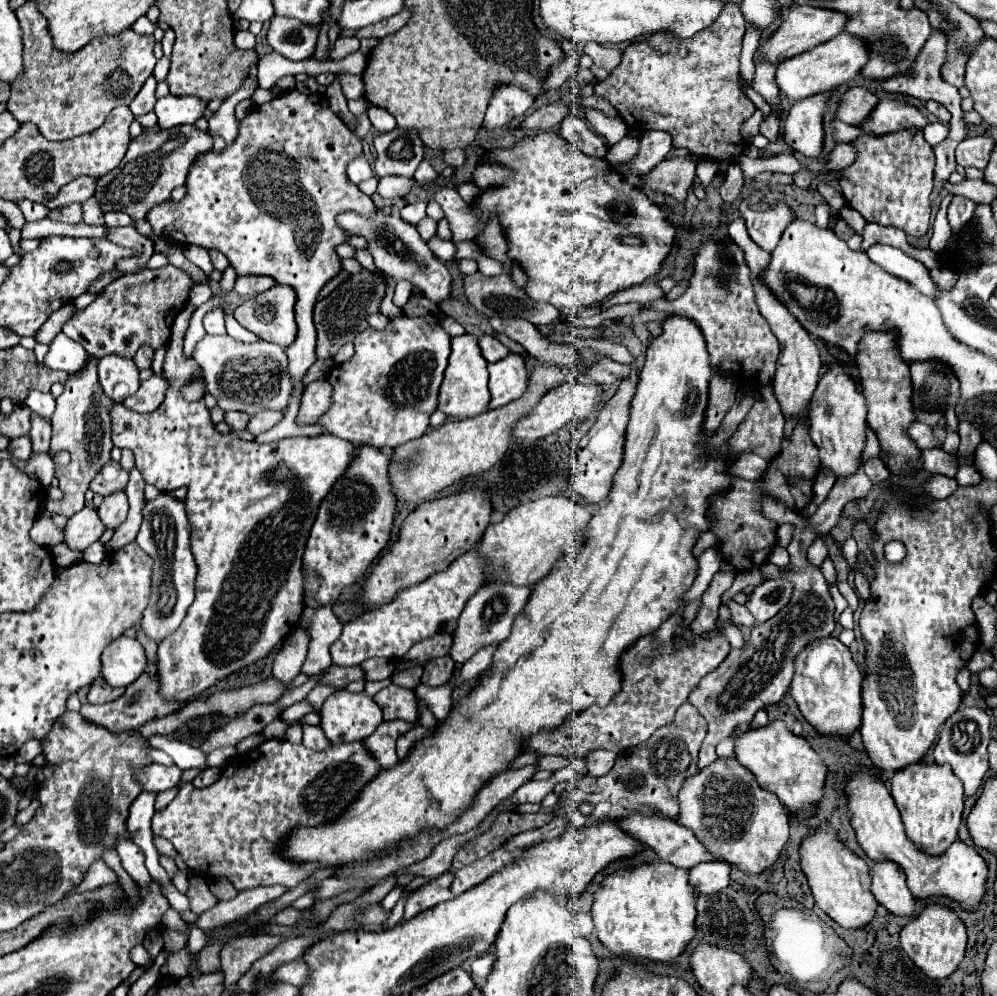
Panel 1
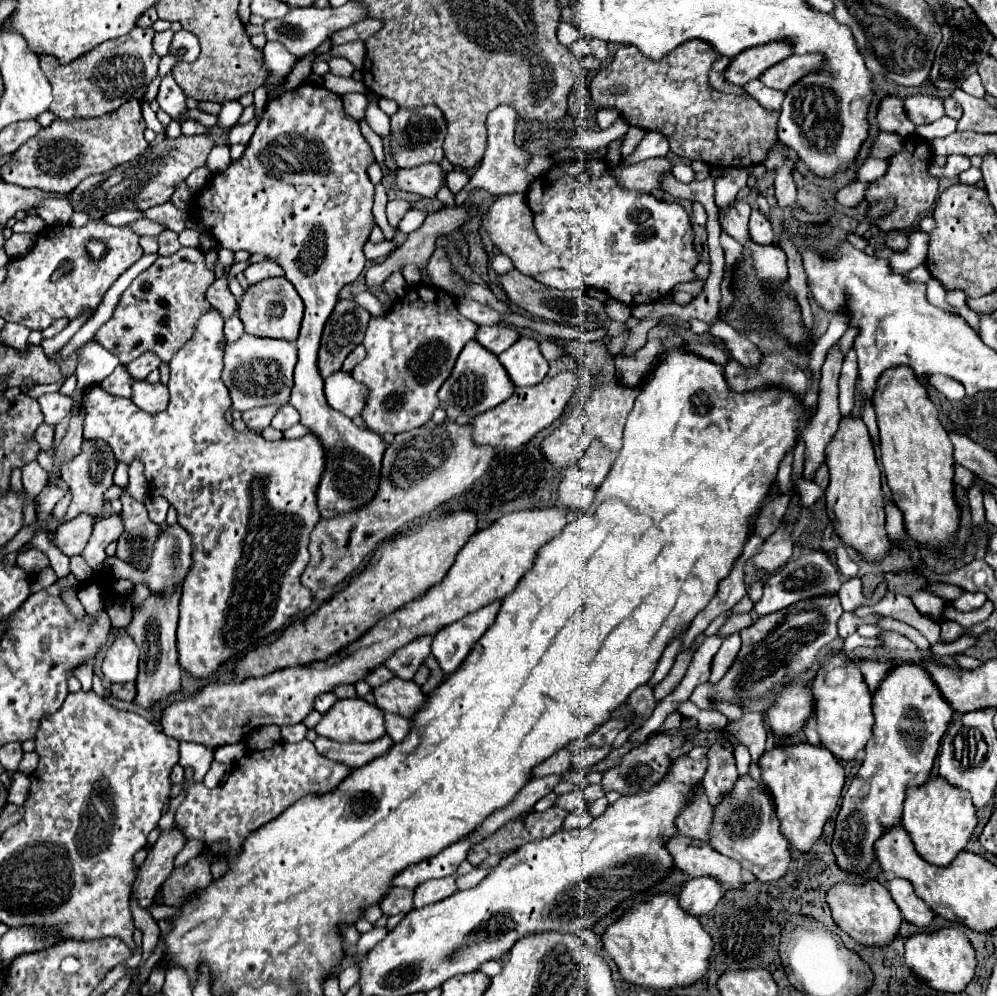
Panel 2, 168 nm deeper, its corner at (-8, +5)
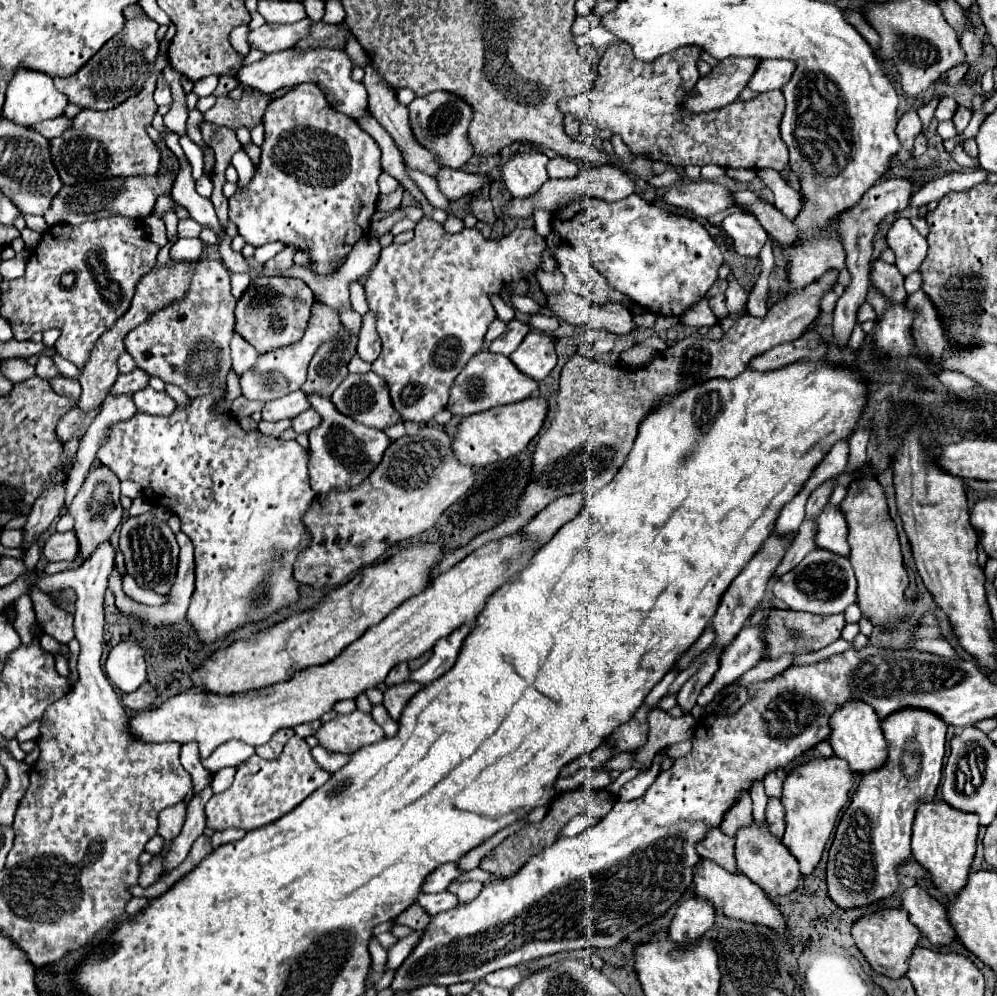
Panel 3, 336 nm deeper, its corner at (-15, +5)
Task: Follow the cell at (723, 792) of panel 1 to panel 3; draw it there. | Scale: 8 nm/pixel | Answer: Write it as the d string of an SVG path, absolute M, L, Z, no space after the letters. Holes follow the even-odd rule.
M751 822L749 826L743 826L735 832L735 858L739 864L739 870L747 874L757 886L761 886L767 896L777 896L777 894L789 894L797 888L799 882L799 864L795 856L785 848L779 836L771 832L771 826L767 822Z

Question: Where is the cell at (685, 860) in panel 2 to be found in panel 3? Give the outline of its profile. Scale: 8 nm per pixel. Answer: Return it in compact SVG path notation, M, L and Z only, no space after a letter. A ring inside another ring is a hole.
M699 860L693 872L693 888L695 894L703 900L711 900L715 908L721 908L725 916L729 918L739 918L745 922L755 922L755 924L765 924L777 932L785 930L785 922L781 912L773 906L773 902L767 898L767 894L743 872L727 872L725 868L719 868L719 864L711 864L709 860Z

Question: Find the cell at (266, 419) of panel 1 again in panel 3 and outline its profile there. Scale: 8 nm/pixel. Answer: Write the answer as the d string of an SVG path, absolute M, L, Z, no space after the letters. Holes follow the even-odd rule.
M309 408L307 412L301 412L299 416L295 416L295 418L291 420L291 428L293 428L297 434L299 434L299 432L311 432L311 428L315 428L319 422L321 422L319 414L317 414L313 408Z

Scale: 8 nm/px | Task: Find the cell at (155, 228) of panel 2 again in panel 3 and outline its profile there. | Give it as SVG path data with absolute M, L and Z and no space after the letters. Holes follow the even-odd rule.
M187 218L187 220L179 220L177 230L179 230L179 238L199 238L201 224L195 222L193 218Z

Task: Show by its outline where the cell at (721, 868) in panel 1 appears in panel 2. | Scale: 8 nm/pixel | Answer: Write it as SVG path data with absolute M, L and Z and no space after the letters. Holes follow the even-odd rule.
M692 878L680 892L680 908L690 916L708 914L722 898L722 888L712 878Z

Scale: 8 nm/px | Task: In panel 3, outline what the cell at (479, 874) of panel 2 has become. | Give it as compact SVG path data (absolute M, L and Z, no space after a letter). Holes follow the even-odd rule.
M451 882L451 884L449 884L449 892L457 894L461 904L473 900L473 898L479 894L481 888L483 888L481 882Z

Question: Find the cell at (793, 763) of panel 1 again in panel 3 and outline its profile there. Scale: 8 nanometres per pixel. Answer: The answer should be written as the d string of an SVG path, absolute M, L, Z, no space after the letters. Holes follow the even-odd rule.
M837 756L831 758L811 758L797 764L783 780L781 802L785 806L785 834L783 844L797 858L801 874L809 876L821 860L825 842L829 840L835 820L849 800L849 790L853 788L853 774L849 764Z

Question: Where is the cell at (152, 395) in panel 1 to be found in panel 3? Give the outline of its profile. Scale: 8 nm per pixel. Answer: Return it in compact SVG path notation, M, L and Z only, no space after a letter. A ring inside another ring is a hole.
M145 386L143 390L133 394L135 406L139 412L147 412L147 414L159 414L159 416L169 416L175 410L175 400L163 390L157 392L151 386Z

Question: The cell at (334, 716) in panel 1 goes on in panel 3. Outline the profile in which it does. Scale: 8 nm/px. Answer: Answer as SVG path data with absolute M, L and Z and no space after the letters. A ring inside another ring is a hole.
M355 710L351 714L339 714L333 720L325 722L317 730L317 740L323 748L331 752L353 754L367 744L381 742L385 738L383 728L371 720L369 714Z

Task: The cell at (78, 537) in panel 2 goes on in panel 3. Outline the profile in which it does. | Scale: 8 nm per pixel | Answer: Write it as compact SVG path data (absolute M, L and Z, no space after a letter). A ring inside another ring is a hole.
M73 530L69 532L55 532L43 546L43 556L49 562L59 560L75 560L79 556L79 540Z

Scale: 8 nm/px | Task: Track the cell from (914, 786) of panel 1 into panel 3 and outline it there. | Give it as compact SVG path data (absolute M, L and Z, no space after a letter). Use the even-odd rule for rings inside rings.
M933 800L929 804L923 804L919 806L919 812L915 812L913 840L911 840L913 858L923 868L927 868L933 884L943 894L947 896L957 894L965 886L975 854L977 834L979 834L979 816L975 816L973 812L959 812L943 800Z

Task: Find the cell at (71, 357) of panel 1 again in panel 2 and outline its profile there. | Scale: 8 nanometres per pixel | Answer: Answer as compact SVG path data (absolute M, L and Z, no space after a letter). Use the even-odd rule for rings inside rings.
M88 342L86 348L80 348L80 360L76 368L78 388L100 384L118 364L120 360L112 352L102 348L98 342Z

